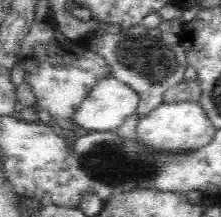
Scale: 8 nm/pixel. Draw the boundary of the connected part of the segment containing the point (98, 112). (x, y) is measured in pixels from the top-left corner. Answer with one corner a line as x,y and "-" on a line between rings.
111,76
97,82
74,118
89,133
115,133
126,119
136,114
139,104
137,91

